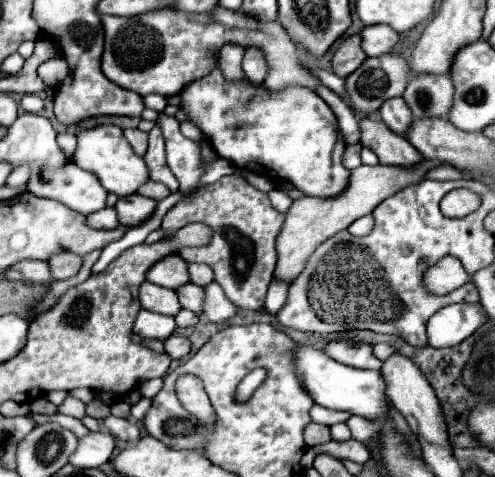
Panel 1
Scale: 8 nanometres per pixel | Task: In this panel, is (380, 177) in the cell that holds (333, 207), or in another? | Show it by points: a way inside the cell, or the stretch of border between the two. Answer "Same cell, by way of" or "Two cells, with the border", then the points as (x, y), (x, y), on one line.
Same cell, by way of (358, 198)

